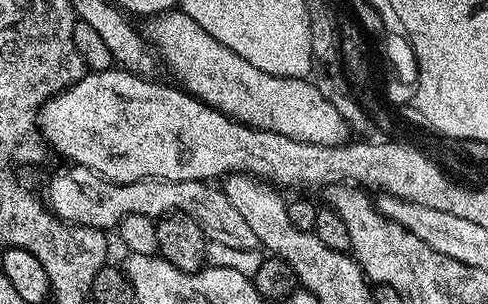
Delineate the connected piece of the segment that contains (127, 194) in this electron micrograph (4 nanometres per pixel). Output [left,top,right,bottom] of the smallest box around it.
[46,166,260,251]

